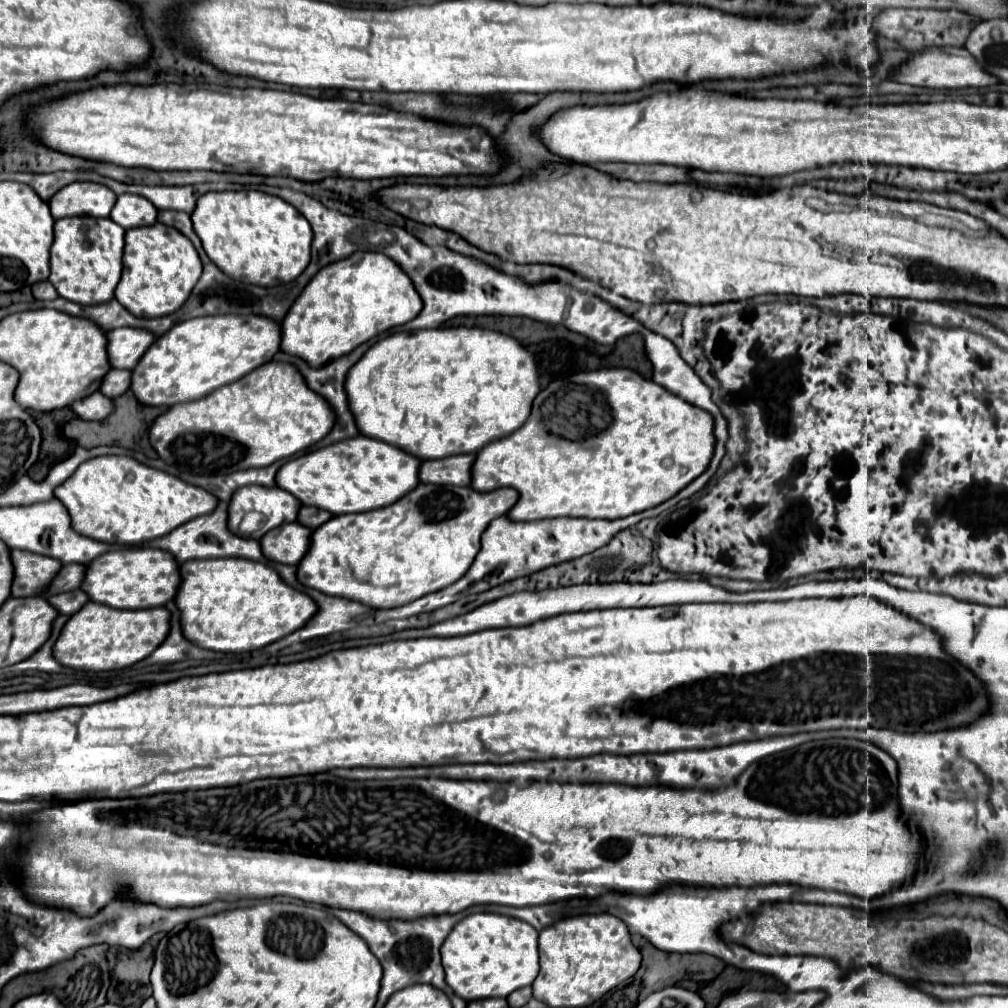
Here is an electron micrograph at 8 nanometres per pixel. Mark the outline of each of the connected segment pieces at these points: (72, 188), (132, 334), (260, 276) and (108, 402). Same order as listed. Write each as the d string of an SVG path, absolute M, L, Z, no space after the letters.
M73 182L61 188L51 200L53 218L65 216L93 216L105 218L115 206L115 192L97 182Z
M115 328L107 332L107 338L111 366L133 370L157 336L143 328Z
M259 190L207 192L199 196L191 220L207 256L217 268L247 284L285 284L295 280L309 264L311 226L297 208L279 196Z
M95 392L71 406L83 420L105 420L113 412L113 400L101 392Z

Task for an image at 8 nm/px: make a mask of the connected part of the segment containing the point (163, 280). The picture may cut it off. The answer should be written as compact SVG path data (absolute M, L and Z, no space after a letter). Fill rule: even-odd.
M163 224L131 228L125 234L123 276L115 298L139 318L159 318L173 314L183 306L201 276L201 258L191 240L179 230Z

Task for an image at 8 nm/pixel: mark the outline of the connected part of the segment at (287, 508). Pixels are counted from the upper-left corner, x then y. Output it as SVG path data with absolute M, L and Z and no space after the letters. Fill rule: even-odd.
M243 486L231 498L229 528L231 528L231 532L239 534L239 522L243 520L243 516L251 510L261 512L265 516L265 524L261 530L251 534L251 538L259 540L269 530L273 530L285 522L295 522L299 508L301 508L301 502L279 486L273 486L273 488Z

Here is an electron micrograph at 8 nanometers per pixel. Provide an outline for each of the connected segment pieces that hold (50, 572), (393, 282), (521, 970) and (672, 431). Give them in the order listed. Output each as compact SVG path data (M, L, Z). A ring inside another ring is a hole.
M13 550L13 566L15 566L15 580L11 594L39 596L43 590L49 588L49 584L53 582L63 564L55 558L39 556L35 552Z
M359 250L349 258L321 268L307 288L303 288L281 324L281 350L307 360L311 366L323 366L381 332L407 324L421 308L421 296L401 266L381 252Z
M471 914L447 936L441 956L445 980L459 998L467 1002L497 996L505 998L513 990L533 984L537 978L537 930L523 920L501 914Z
M635 370L579 372L567 380L553 380L539 392L529 420L519 430L479 450L471 488L479 492L501 486L515 488L519 500L509 510L511 520L527 522L557 516L625 518L663 504L707 470L715 452L713 428L713 416L707 410L685 402L653 380L645 380Z

